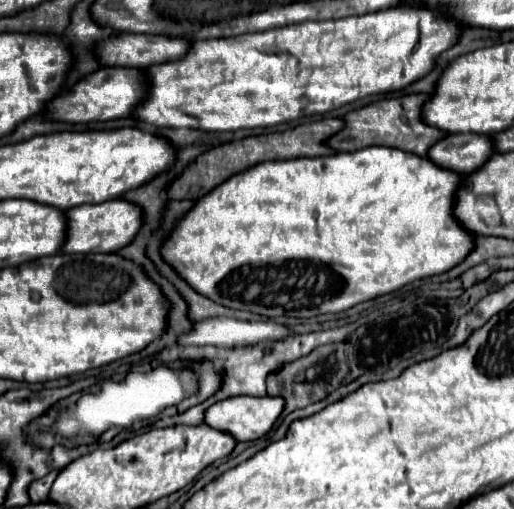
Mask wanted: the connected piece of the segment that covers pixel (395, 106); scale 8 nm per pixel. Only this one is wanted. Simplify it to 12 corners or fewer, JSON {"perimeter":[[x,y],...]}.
{"perimeter":[[427,93],[345,115],[337,151],[393,145],[425,157],[447,133],[423,121]]}

